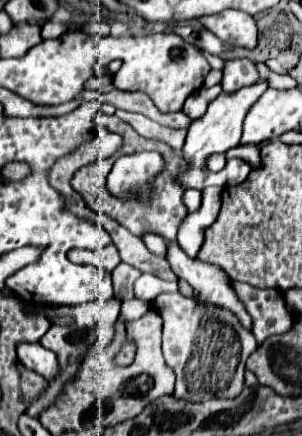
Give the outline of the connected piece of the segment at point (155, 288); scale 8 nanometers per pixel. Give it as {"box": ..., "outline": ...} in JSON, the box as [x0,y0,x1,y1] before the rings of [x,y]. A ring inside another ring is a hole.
{"box":[135,273,179,303],"outline":[[[145,273],[145,275],[141,275],[141,277],[137,279],[135,291],[137,291],[137,293],[135,293],[137,299],[149,303],[149,301],[153,301],[159,293],[178,292],[179,290],[177,282],[163,281],[163,279],[155,277],[155,275]]]}

